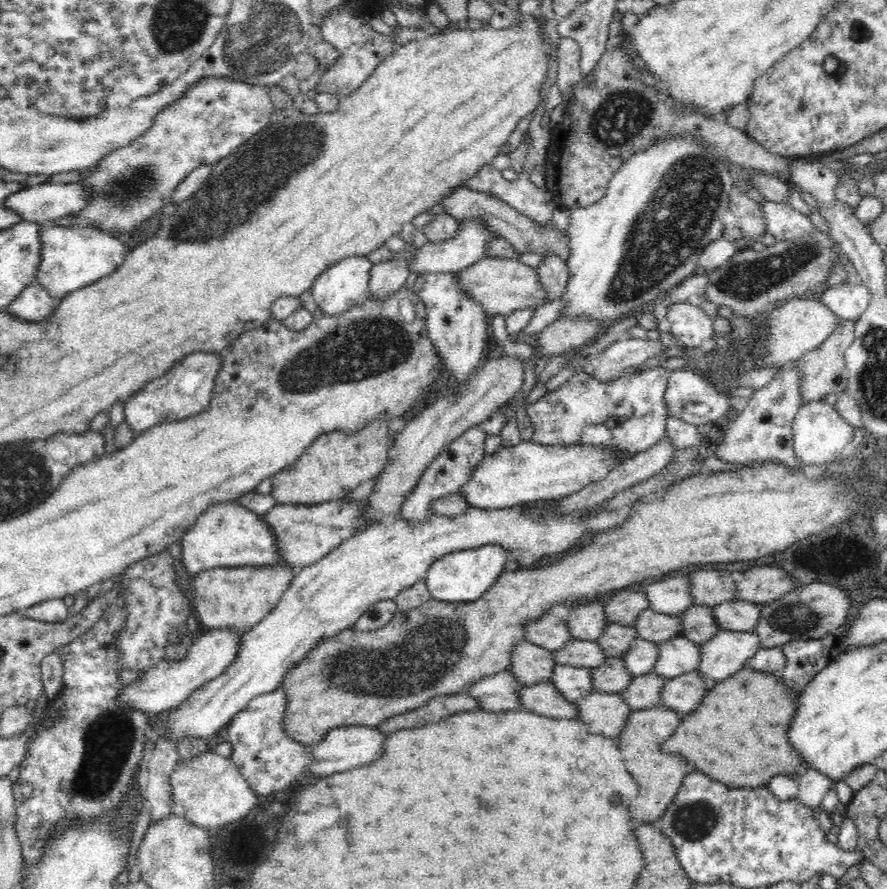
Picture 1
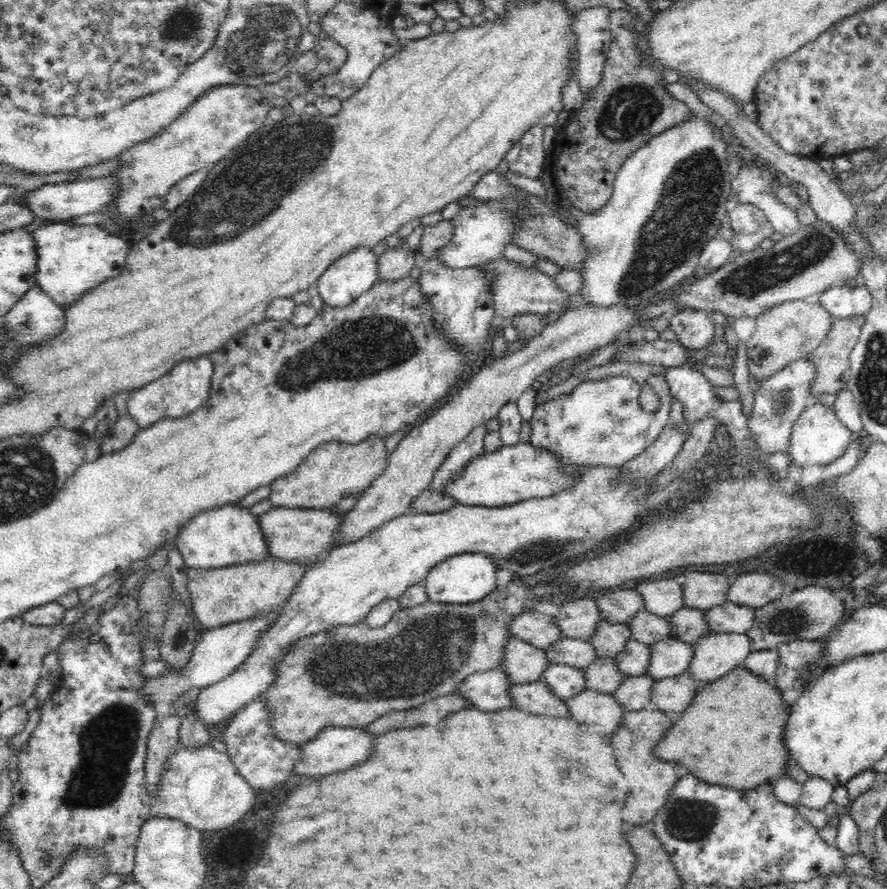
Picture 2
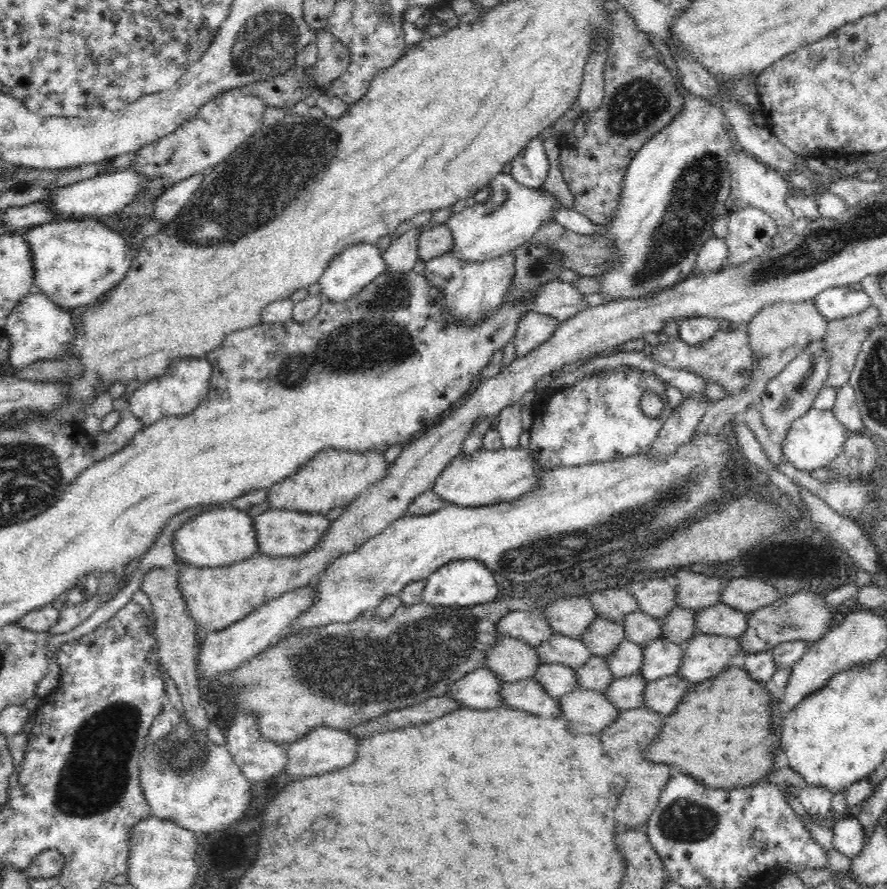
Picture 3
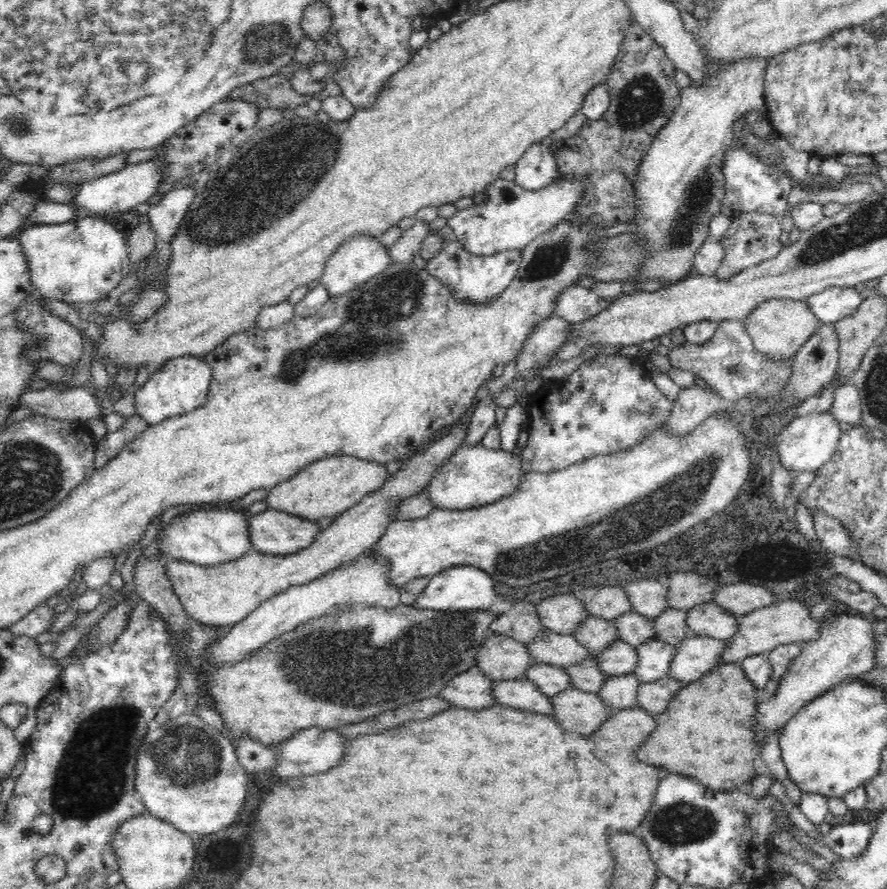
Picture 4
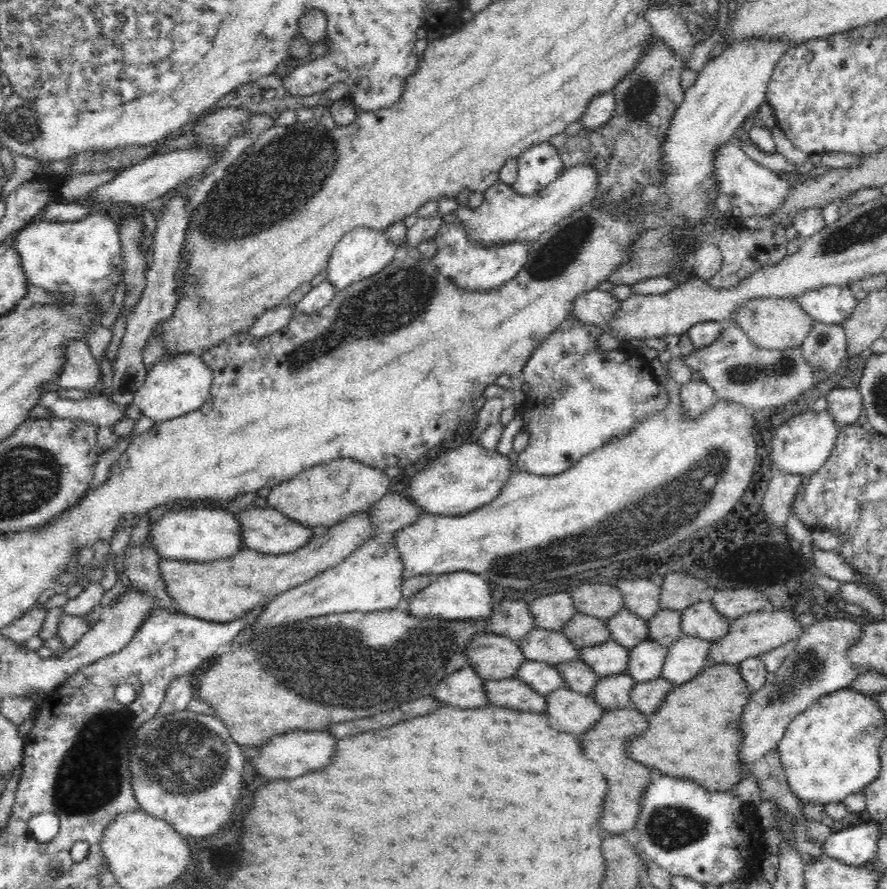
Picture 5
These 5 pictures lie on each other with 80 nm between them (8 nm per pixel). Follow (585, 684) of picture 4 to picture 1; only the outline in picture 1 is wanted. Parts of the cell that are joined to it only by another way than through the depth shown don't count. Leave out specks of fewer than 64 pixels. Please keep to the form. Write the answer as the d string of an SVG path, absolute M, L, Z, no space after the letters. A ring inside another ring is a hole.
M607 657L598 668L591 670L592 688L601 693L621 693L632 682L632 674L624 665L623 657Z

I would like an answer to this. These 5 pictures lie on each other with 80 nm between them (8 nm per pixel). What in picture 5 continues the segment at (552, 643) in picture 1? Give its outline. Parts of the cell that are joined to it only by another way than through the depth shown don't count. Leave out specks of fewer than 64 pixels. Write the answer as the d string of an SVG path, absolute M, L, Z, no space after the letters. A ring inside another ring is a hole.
M505 599L499 602L499 609L494 609L485 620L485 632L504 635L515 642L526 638L535 628L534 615L528 603L522 600Z

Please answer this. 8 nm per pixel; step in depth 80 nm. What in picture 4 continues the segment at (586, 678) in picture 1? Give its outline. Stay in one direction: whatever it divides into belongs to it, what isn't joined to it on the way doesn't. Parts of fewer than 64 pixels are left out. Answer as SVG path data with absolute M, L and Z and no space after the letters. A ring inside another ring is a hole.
M534 662L524 677L532 681L538 690L549 698L570 689L570 677L565 667Z

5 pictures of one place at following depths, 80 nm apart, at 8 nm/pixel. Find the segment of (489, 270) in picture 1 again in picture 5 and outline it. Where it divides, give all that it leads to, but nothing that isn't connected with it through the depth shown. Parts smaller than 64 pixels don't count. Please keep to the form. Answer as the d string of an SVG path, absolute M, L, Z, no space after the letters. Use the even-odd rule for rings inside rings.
M594 289L577 296L571 316L590 325L604 327L620 310L620 306L622 301L614 298L608 291Z

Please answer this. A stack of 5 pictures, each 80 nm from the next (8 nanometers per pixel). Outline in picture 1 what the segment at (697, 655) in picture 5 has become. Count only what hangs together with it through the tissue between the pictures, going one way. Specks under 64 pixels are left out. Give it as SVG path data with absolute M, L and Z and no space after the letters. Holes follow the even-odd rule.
M719 630L701 645L701 662L698 671L704 678L717 683L742 670L761 650L758 635L752 632Z

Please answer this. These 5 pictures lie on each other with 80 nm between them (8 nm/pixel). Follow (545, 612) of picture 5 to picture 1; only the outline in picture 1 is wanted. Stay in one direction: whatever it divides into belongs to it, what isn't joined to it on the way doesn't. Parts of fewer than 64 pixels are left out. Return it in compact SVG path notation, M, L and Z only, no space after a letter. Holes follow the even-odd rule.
M601 599L580 601L568 606L568 608L570 612L569 617L566 618L566 625L570 629L570 634L573 634L573 639L595 642L602 637L602 632L607 626L608 620Z

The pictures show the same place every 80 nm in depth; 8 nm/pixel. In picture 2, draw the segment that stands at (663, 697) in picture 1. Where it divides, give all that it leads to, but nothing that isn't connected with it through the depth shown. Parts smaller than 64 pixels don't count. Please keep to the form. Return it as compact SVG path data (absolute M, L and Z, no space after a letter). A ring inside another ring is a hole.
M690 671L655 681L650 696L651 707L664 711L672 722L676 722L680 720L682 712L692 704L700 685Z

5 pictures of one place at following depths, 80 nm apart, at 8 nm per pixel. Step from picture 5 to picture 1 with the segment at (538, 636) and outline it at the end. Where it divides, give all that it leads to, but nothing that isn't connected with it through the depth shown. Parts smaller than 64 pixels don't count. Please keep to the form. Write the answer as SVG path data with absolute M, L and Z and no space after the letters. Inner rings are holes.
M578 639L572 640L562 650L552 652L552 655L557 665L572 665L591 670L598 668L607 658L596 641Z

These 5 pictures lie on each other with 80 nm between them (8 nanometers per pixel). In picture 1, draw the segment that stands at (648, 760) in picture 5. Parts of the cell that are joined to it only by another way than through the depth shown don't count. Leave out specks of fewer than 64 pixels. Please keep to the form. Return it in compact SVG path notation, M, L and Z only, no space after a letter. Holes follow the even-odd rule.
M745 666L708 690L702 704L698 704L698 708L681 720L682 724L669 736L670 740L661 744L661 748L664 752L682 754L696 770L706 772L710 778L722 784L736 788L764 786L776 774L796 775L805 764L802 756L798 756L798 750L794 750L794 746L788 742L788 728L796 708L797 698L790 698L790 689L784 686L779 674L754 671Z

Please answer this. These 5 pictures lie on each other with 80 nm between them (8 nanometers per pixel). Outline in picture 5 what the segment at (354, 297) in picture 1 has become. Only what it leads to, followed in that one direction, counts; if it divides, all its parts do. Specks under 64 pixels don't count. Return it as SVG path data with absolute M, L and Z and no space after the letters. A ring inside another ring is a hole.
M353 228L336 243L330 255L326 269L327 281L338 291L344 290L351 284L356 284L360 280L366 280L366 278L378 274L400 254L398 244L389 242L385 231L373 228Z

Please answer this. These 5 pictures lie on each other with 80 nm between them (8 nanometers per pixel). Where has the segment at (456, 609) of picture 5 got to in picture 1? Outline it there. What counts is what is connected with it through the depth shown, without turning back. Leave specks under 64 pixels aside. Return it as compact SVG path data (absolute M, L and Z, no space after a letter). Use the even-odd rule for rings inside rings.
M502 546L457 550L444 555L430 566L425 578L432 598L448 603L468 603L480 598L505 570L508 549Z

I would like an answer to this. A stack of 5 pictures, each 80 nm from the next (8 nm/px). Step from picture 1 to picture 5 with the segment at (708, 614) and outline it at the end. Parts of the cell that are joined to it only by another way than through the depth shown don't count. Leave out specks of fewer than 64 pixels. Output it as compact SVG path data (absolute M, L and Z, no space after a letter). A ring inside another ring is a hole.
M661 608L647 620L647 625L648 638L669 648L683 635L682 611Z

